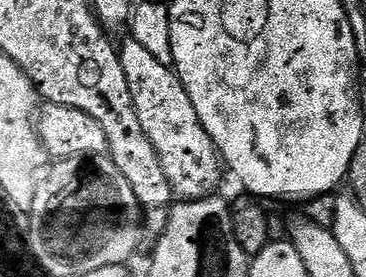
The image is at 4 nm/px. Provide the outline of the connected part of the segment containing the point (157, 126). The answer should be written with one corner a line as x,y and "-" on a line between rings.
124,39
118,53
121,69
125,69
125,81
129,81
133,109
137,109
137,121
141,121
145,137
149,137
153,149
157,149
172,196
179,201
208,198
219,183
221,156
205,125
201,125
201,117
197,117
197,109
193,109
185,85
171,67
161,65
161,61
152,57
136,39

